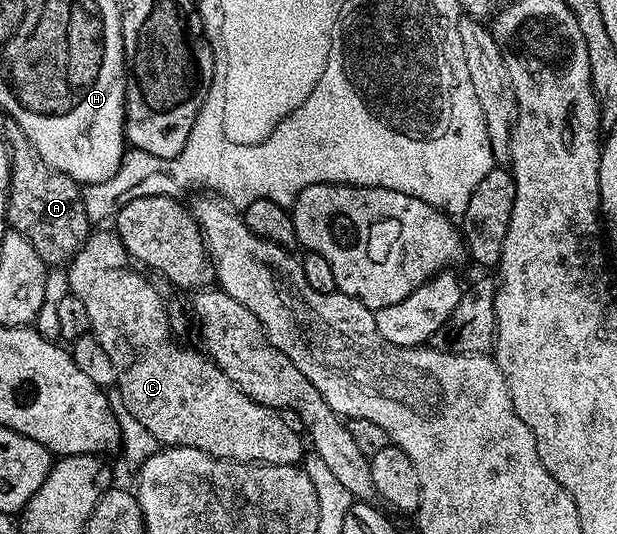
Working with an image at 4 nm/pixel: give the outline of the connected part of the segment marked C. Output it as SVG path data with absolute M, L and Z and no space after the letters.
M107 231L107 233L91 232L86 241L68 262L68 268L65 270L66 281L69 292L76 295L76 299L80 299L80 303L84 303L84 307L88 311L88 319L90 320L90 333L98 340L100 347L104 347L108 359L112 359L112 367L116 367L116 387L124 395L124 407L128 407L128 411L132 411L132 415L139 423L144 423L144 427L148 427L148 431L152 431L152 435L163 446L183 445L184 447L196 447L200 451L204 451L213 457L224 457L228 461L249 461L259 465L298 465L302 457L302 445L304 449L304 437L302 433L291 431L286 424L280 419L277 411L264 407L260 403L256 403L252 399L248 399L248 395L244 395L244 391L240 391L232 383L232 379L228 379L228 375L224 375L220 371L220 367L216 367L216 363L206 356L205 352L199 351L197 348L185 349L182 345L170 345L170 313L166 310L166 301L162 298L162 293L145 277L145 272L139 271L132 264L130 256L126 254L124 243L120 243L117 233Z

